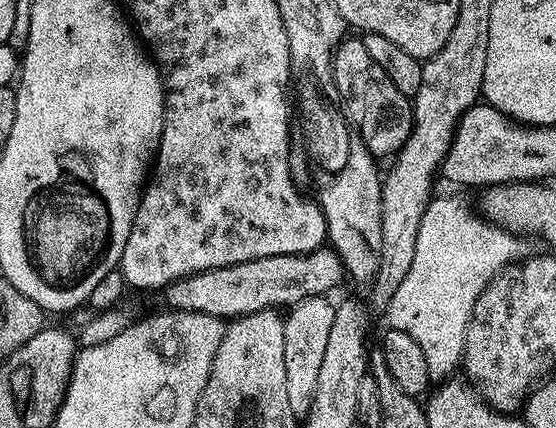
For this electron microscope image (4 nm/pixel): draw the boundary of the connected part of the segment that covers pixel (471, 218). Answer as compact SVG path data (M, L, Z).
M445 195L430 199L423 219L419 221L419 235L415 237L415 257L407 275L395 289L387 308L388 326L395 331L407 333L414 341L419 341L419 349L423 349L423 357L427 357L427 365L433 366L438 377L449 377L453 371L462 366L465 357L465 331L475 309L475 301L483 293L483 289L495 276L500 275L504 267L516 264L530 254L531 248L525 244L524 238L514 232L498 227L474 212L461 199L453 195Z

